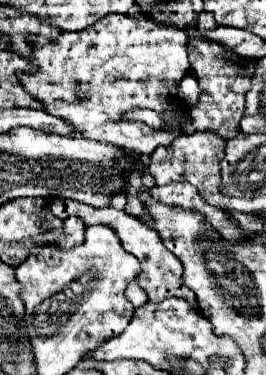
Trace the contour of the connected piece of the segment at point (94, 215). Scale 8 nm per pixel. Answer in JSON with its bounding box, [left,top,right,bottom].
[51,197,197,305]

